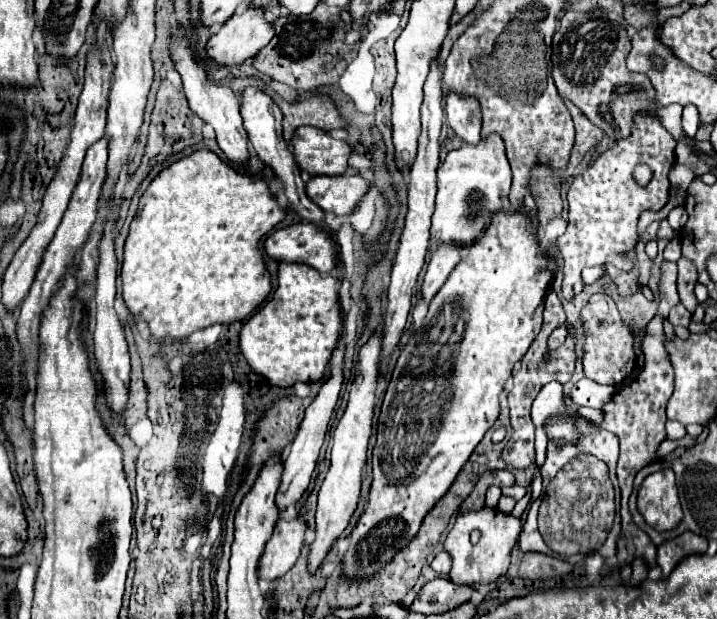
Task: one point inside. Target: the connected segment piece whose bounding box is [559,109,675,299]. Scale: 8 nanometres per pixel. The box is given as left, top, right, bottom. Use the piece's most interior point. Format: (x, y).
(605, 203)

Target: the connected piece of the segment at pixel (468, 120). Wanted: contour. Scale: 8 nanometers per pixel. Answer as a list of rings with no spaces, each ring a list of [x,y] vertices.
[[[449,91],[445,113],[449,127],[465,143],[477,145],[481,141],[481,107],[473,97]]]

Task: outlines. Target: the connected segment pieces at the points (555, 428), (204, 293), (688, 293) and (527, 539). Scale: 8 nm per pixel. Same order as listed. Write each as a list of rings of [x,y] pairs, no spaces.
[[[563,395],[563,405],[567,409],[567,417],[549,417],[545,421],[545,433],[547,439],[555,443],[555,447],[563,445],[577,445],[579,443],[579,431],[575,427],[579,415],[579,405],[573,403],[569,395]]]
[[[205,147],[165,167],[143,193],[125,241],[123,299],[135,321],[147,321],[155,337],[165,339],[171,335],[183,339],[209,325],[229,325],[257,311],[271,291],[271,277],[263,263],[259,241],[283,219],[285,209],[271,193],[269,181],[233,169]]]
[[[681,257],[679,259],[677,287],[679,287],[679,299],[689,309],[689,313],[695,313],[695,307],[697,307],[697,301],[695,301],[695,295],[693,295],[695,283],[697,283],[697,269],[693,267],[693,263],[689,263],[689,259]]]
[[[537,499],[533,502],[533,505],[529,507],[529,513],[527,513],[523,531],[521,531],[521,535],[519,535],[517,547],[519,547],[523,553],[527,553],[527,551],[537,551],[537,553],[545,553],[545,555],[551,553],[551,549],[547,547],[547,543],[543,541],[543,537],[541,537],[541,533],[538,531],[537,518],[540,505],[541,500]]]

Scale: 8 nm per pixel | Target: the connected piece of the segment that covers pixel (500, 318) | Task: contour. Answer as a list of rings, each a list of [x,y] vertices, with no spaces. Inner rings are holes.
[[[509,209],[509,211],[497,211],[493,213],[491,225],[487,227],[485,235],[481,239],[477,239],[475,243],[467,245],[467,253],[465,257],[457,263],[457,267],[453,269],[453,275],[449,275],[449,279],[445,281],[445,287],[441,287],[441,291],[433,297],[431,305],[429,305],[429,313],[425,317],[425,323],[421,327],[421,331],[403,347],[397,365],[393,369],[393,377],[391,383],[387,387],[385,399],[383,399],[383,407],[381,407],[381,415],[379,415],[379,427],[377,427],[377,445],[373,449],[373,485],[371,485],[371,493],[369,493],[369,503],[365,513],[361,515],[357,527],[351,533],[351,545],[345,553],[345,563],[343,563],[343,571],[347,577],[371,577],[375,575],[381,567],[385,567],[393,555],[403,549],[419,531],[423,517],[429,513],[429,509],[447,493],[447,489],[451,487],[451,483],[455,481],[457,473],[461,471],[461,467],[465,465],[465,461],[469,459],[469,455],[473,453],[473,449],[479,445],[479,441],[483,439],[483,435],[493,427],[493,423],[499,417],[499,393],[503,391],[505,381],[511,377],[511,371],[515,367],[515,363],[527,353],[529,345],[533,343],[537,331],[541,329],[541,313],[543,313],[543,299],[549,291],[549,285],[553,281],[553,271],[549,267],[549,257],[547,253],[539,253],[539,239],[537,233],[531,231],[535,217],[525,209]]]

